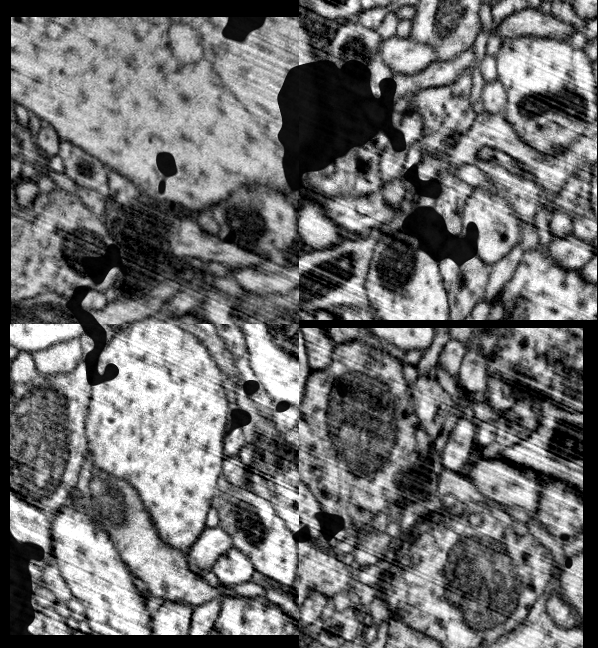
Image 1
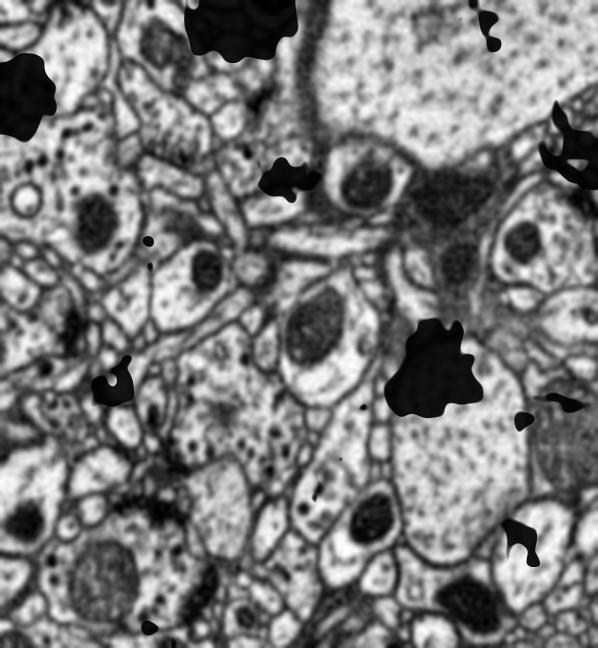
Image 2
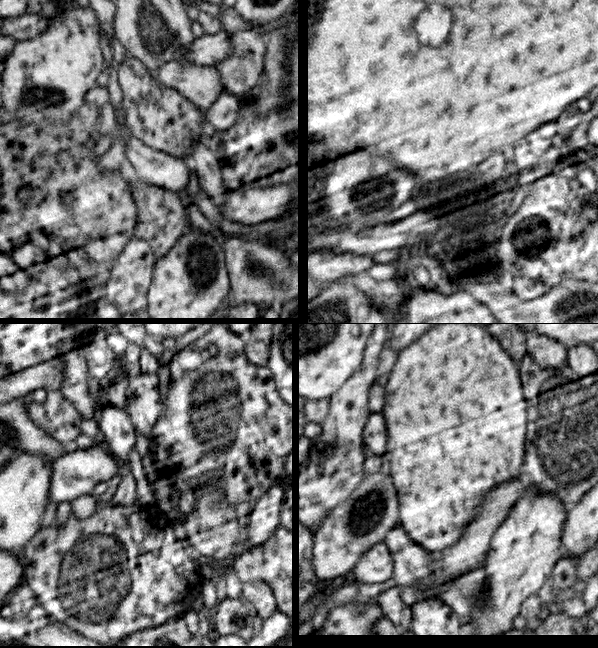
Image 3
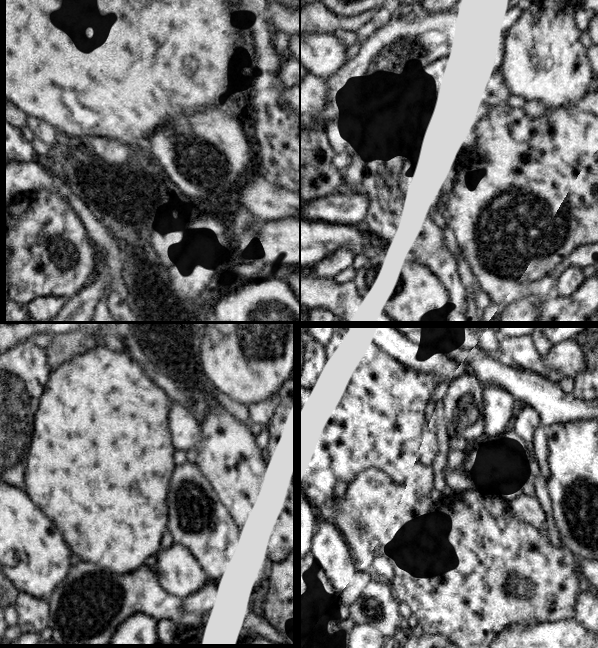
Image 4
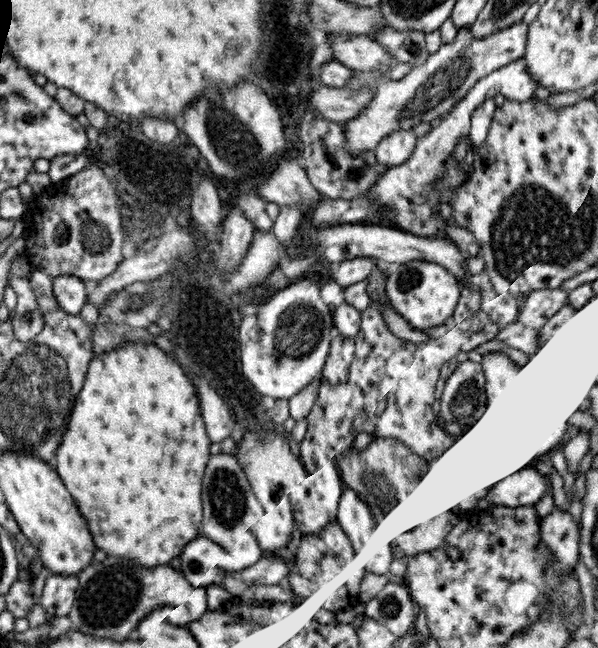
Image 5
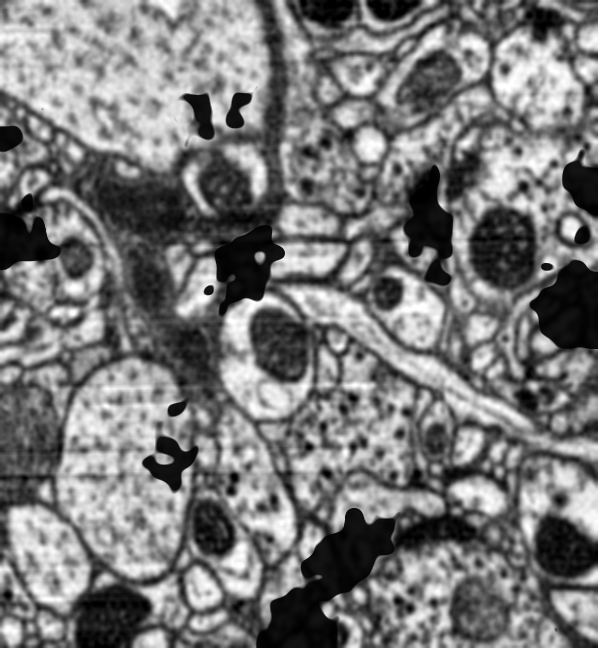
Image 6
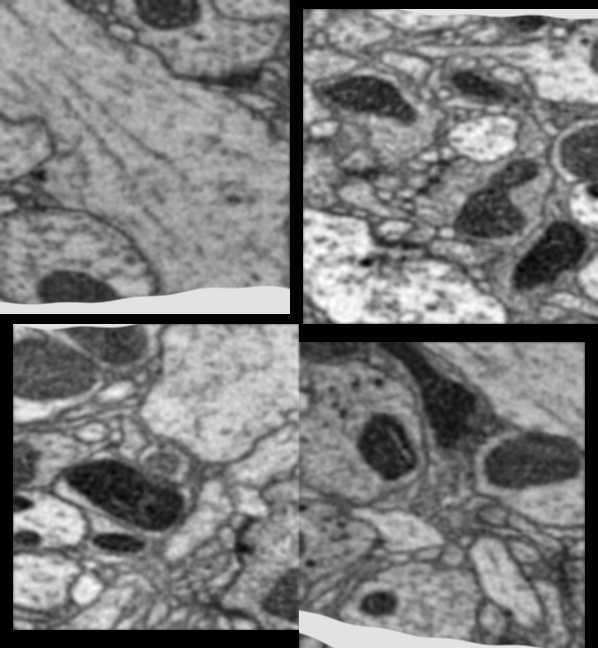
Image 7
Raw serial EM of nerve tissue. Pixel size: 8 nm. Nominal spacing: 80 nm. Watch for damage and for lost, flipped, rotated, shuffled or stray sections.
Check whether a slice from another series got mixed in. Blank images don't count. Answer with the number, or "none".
7

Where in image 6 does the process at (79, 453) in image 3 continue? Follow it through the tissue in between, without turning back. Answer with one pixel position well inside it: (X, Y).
(476, 492)

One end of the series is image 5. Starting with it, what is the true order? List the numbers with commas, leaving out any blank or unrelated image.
5, 4, 6, 2, 3, 1

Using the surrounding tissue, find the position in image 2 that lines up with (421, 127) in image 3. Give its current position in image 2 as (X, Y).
(413, 128)

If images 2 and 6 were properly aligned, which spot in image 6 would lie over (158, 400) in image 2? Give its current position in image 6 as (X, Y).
(433, 424)

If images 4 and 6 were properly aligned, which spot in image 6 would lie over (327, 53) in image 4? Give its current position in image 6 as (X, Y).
(355, 73)

